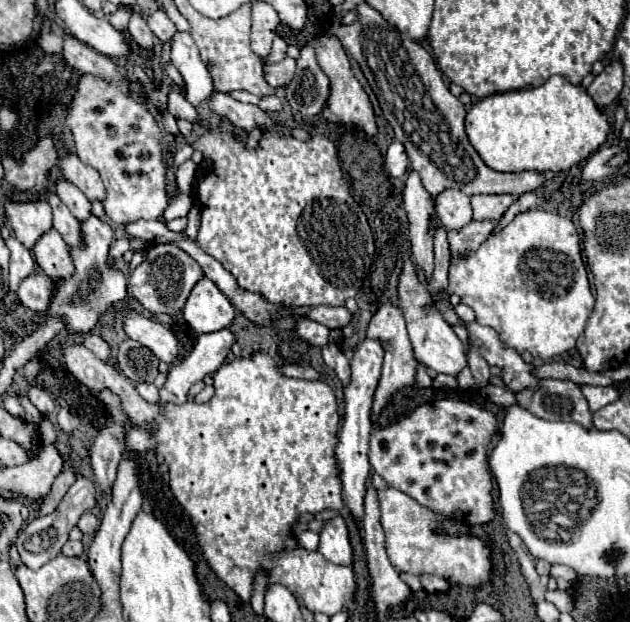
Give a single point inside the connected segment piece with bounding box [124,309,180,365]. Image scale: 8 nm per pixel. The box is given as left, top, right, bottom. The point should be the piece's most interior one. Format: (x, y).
(160, 340)

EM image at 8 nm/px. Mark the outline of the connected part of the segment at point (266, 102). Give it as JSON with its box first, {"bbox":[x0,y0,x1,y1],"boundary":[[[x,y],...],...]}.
{"bbox":[258,95,284,113],"boundary":[[[272,95],[272,97],[266,97],[266,99],[260,99],[258,107],[260,107],[262,111],[266,111],[266,113],[280,113],[280,111],[284,109],[282,101],[280,101],[276,95]]]}

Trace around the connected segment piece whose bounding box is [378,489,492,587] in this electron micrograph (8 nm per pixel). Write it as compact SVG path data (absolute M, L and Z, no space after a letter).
M386 489L378 491L378 499L382 503L382 527L386 533L386 553L392 567L400 571L408 571L414 575L430 573L448 579L450 583L462 583L470 587L480 587L490 577L490 551L488 547L470 535L450 537L438 535L436 527L444 521L442 515L434 515L434 511L414 503L402 491Z

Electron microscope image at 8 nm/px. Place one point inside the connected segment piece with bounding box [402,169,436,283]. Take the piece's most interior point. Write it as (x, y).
(419, 207)

